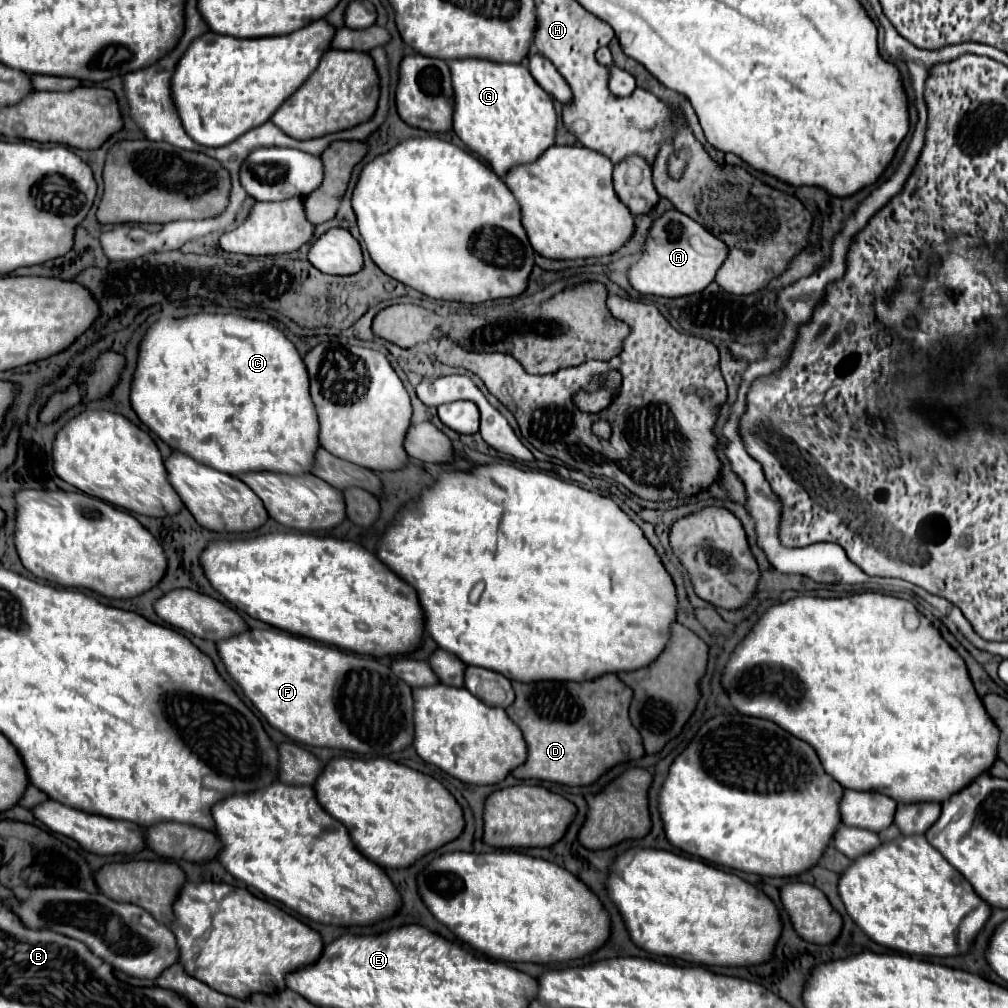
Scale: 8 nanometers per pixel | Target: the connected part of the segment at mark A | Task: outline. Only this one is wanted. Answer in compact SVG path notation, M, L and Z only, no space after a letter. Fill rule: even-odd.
M669 209L653 221L641 247L641 257L629 267L627 279L631 287L643 295L683 297L703 291L715 279L715 273L725 257L727 245L723 241L713 237L685 213Z

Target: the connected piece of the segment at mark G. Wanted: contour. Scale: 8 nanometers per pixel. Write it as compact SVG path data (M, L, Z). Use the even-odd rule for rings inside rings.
M449 59L445 63L449 63L455 93L453 131L471 151L481 155L497 175L505 175L505 171L517 163L535 161L547 147L555 143L557 113L551 97L539 87L523 63L495 63L487 59Z

